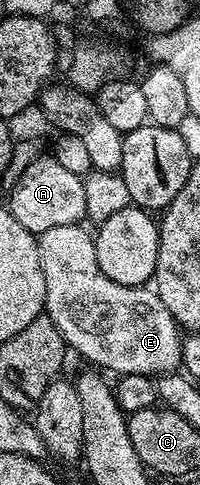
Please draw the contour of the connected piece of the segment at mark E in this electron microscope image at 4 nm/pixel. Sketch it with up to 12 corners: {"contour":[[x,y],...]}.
{"contour":[[80,223],[37,237],[45,313],[114,375],[182,368],[156,291],[115,283]]}

